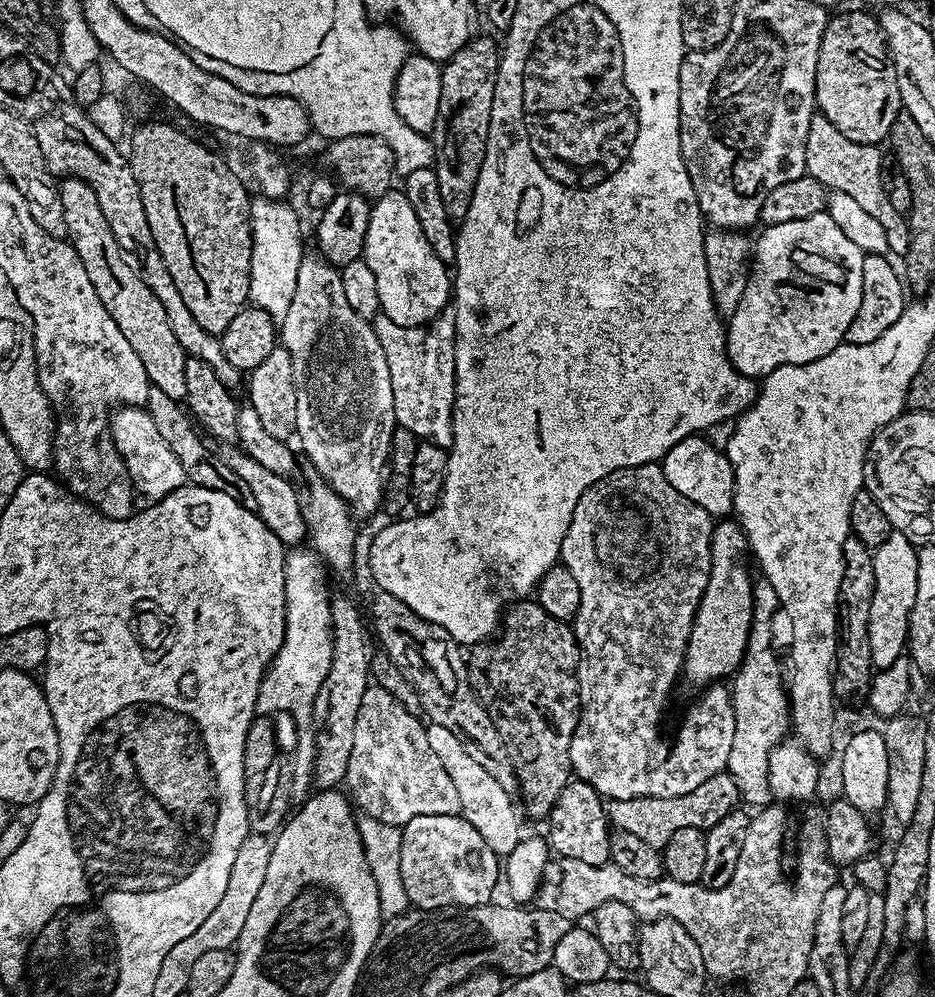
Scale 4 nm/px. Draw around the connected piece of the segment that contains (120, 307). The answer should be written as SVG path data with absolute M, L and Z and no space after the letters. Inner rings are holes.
M83 178L61 179L60 201L66 222L66 236L70 241L76 257L86 266L86 274L94 285L98 298L102 298L102 306L114 318L118 330L126 337L126 342L138 354L142 362L142 370L146 370L148 383L153 388L162 390L162 394L174 398L178 402L187 397L186 362L188 356L182 350L178 338L174 338L174 330L170 330L170 321L166 318L166 310L154 294L150 294L150 286L142 282L139 271L128 265L129 257L125 249L114 238L110 231L110 222L106 222L106 214L102 214L100 193Z

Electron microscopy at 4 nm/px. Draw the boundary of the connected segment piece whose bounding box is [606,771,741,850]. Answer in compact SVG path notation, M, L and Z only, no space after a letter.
M727 771L720 772L720 780L710 778L702 782L702 786L697 786L695 790L690 790L690 794L682 794L674 798L626 798L625 800L608 800L606 811L609 821L615 829L626 830L626 834L635 834L642 838L642 842L650 842L650 846L663 849L666 842L670 842L670 837L678 830L686 830L686 826L709 829L718 822L722 822L741 803L740 791L736 788L734 778L728 775Z

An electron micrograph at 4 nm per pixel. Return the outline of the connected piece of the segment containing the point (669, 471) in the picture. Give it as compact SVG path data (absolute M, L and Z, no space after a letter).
M703 435L688 436L678 442L664 455L662 467L670 486L678 490L678 494L686 494L690 502L702 506L709 517L724 518L733 511L736 499L736 474L732 471L732 463L727 455L720 452Z

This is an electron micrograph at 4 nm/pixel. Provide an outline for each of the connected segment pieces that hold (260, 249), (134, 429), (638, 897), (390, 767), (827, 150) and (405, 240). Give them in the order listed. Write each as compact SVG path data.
M258 198L252 200L252 291L250 300L255 307L266 310L273 320L283 322L293 304L298 282L298 266L306 254L306 248L300 245L300 220L290 205L276 198Z
M136 406L121 407L114 416L112 437L116 440L116 449L126 462L126 470L132 479L133 489L143 499L145 496L145 501L161 500L174 490L185 487L182 462L178 462L178 458L174 458L174 450L170 450L170 446L166 446L162 434L158 434L158 430L154 426L154 418L150 418L148 411Z
M565 856L553 859L546 866L544 878L540 882L540 889L534 897L535 907L542 910L554 910L558 914L569 918L595 913L602 902L617 900L626 902L626 906L640 908L641 912L648 912L648 888L644 888L646 880L639 880L627 874L614 863L590 866L590 862L578 862L574 858Z
M370 686L362 694L358 722L354 722L350 766L344 779L355 807L359 811L361 808L364 816L403 826L419 816L461 815L458 790L442 762L438 762L438 754L430 750L428 729L420 722L420 716L410 714L386 690Z
M816 114L810 122L810 134L806 142L807 175L813 176L830 190L850 194L850 198L854 198L854 202L858 202L858 206L862 206L862 210L869 212L873 218L878 218L882 230L886 230L888 252L893 257L904 258L907 257L910 246L908 221L905 213L894 210L890 198L886 198L886 190L882 186L885 157L880 156L880 151L874 144L850 142L842 130L834 130L827 118Z
M389 190L375 197L368 215L368 229L364 243L364 261L374 270L374 282L378 282L380 312L389 316L398 326L418 328L427 326L450 304L449 269L430 250L422 226L414 215L414 206L403 190Z

